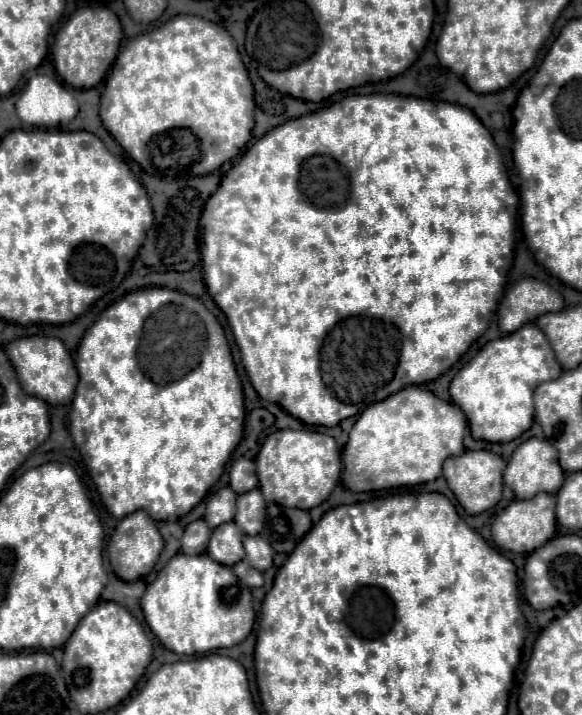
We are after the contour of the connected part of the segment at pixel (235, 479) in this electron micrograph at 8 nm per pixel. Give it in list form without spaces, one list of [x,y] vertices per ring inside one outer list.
[[[237,459],[229,469],[229,487],[235,493],[247,493],[259,485],[259,479],[255,475],[255,463],[251,459]]]

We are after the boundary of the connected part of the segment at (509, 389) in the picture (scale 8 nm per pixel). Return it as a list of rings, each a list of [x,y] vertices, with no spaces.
[[[527,323],[519,331],[489,341],[451,381],[449,393],[467,415],[471,435],[491,443],[507,443],[521,437],[533,423],[533,389],[561,375],[553,349],[543,331]]]

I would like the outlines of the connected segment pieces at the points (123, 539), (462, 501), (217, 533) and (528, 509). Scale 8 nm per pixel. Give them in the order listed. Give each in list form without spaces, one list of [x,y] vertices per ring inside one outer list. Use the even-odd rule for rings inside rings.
[[[135,511],[135,513],[127,515],[125,519],[121,519],[107,545],[111,567],[113,567],[115,575],[123,581],[137,581],[137,579],[145,577],[153,569],[155,561],[159,559],[161,549],[163,549],[163,537],[161,537],[155,521],[145,511]]]
[[[465,451],[459,457],[449,457],[443,463],[443,477],[447,479],[449,489],[455,493],[459,505],[469,515],[479,515],[491,507],[495,507],[501,499],[503,491],[503,467],[505,461],[493,451]]]
[[[233,521],[223,523],[217,529],[213,529],[213,535],[211,535],[207,553],[217,563],[223,563],[227,567],[233,567],[237,561],[241,561],[245,557],[241,539],[243,539],[243,533],[239,531],[239,527]]]
[[[539,493],[535,495],[535,499],[527,499],[527,501],[517,501],[517,499],[511,501],[503,509],[503,513],[495,517],[491,525],[491,537],[497,547],[523,555],[547,543],[547,539],[551,539],[553,533],[555,533],[555,495],[547,495],[547,493]]]

